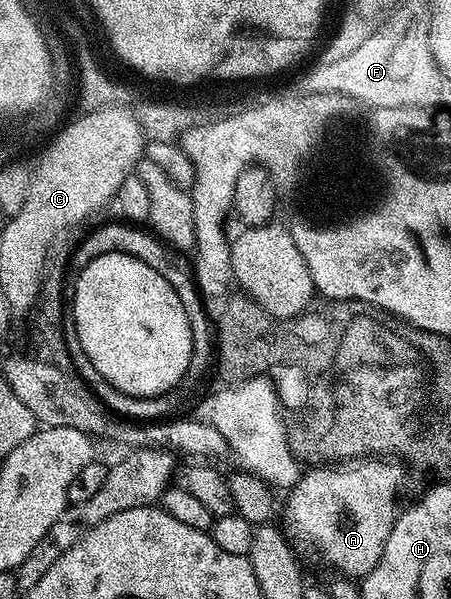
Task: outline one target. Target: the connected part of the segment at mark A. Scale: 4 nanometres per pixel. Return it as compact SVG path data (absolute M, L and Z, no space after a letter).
M360 460L345 466L348 466L345 470L314 470L315 468L312 468L308 470L309 474L308 471L301 473L295 486L287 495L289 498L286 530L293 539L298 538L310 549L317 550L336 569L336 572L350 579L360 580L376 567L386 548L386 540L398 517L396 493L404 482L405 467L396 460Z

